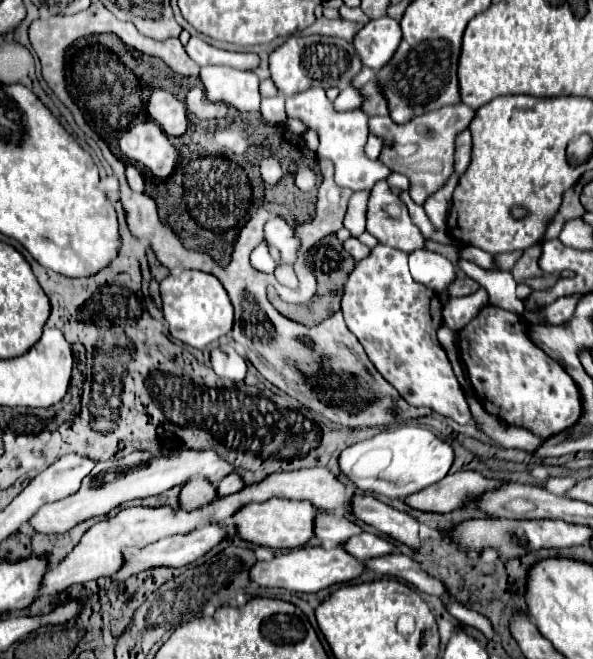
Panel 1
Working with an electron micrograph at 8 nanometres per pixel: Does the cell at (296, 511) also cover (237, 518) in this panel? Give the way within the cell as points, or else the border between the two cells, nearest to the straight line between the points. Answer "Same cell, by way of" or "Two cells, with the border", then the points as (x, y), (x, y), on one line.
Same cell, by way of (267, 518)

